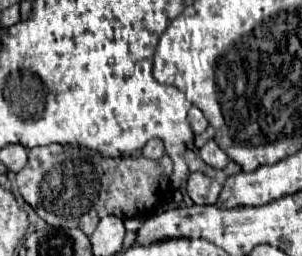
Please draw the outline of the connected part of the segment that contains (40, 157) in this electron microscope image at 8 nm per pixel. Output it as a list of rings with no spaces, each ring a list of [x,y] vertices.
[[[46,145],[46,147],[34,147],[28,151],[28,165],[16,175],[18,189],[24,197],[24,201],[52,227],[72,229],[78,227],[86,235],[92,235],[98,221],[106,215],[116,215],[120,219],[134,219],[142,215],[144,209],[150,209],[158,197],[162,195],[162,189],[168,185],[172,175],[172,161],[168,155],[164,155],[160,161],[146,159],[142,155],[134,157],[118,157],[118,159],[106,159],[100,153],[86,149],[86,147],[74,147],[74,145]]]

